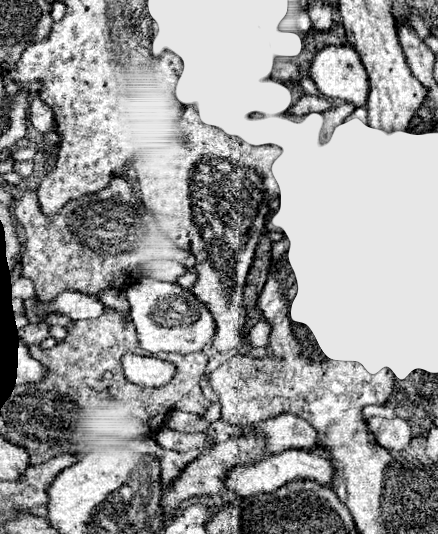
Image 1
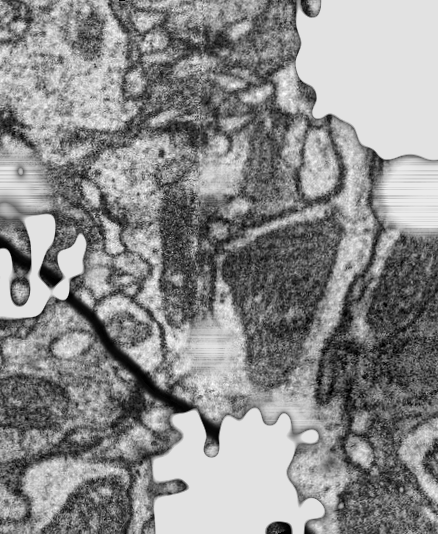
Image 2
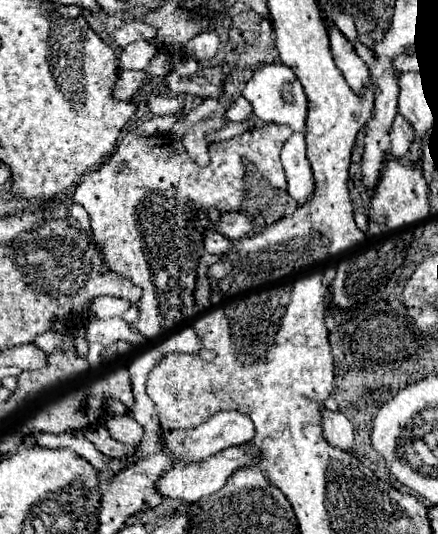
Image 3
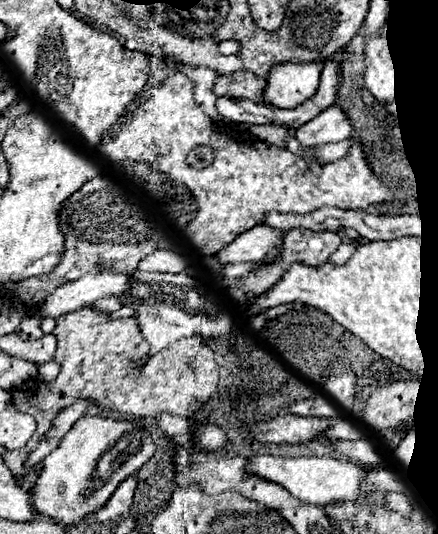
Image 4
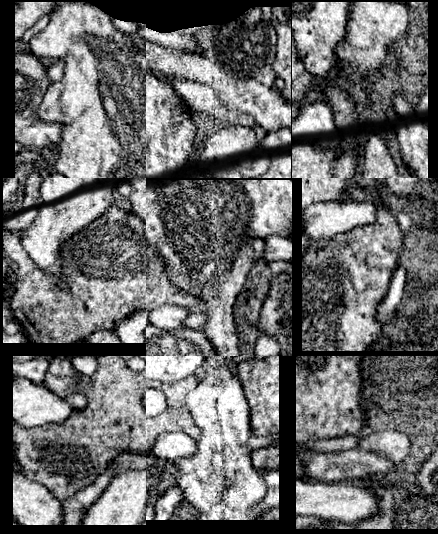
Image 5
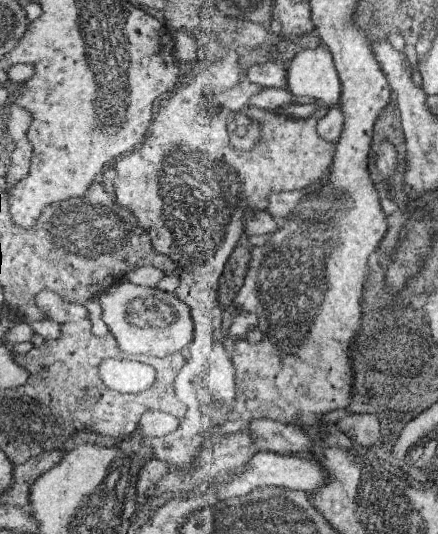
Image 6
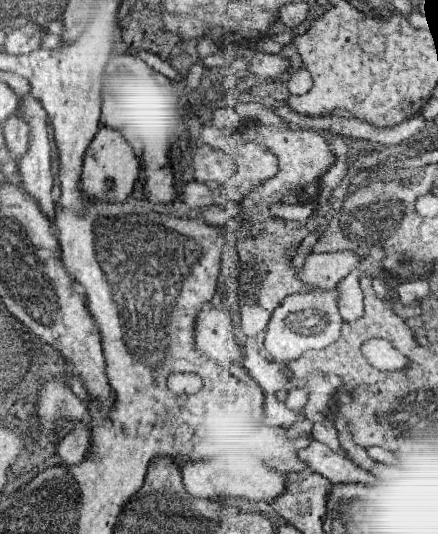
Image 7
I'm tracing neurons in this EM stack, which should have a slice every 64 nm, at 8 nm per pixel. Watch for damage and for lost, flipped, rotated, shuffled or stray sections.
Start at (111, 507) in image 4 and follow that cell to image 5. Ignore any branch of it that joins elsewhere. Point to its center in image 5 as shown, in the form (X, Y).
(164, 513)

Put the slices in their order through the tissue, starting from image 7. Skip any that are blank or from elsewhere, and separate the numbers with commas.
7, 2, 3, 1, 6, 5, 4

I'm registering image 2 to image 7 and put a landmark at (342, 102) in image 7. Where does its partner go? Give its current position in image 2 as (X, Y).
(85, 113)

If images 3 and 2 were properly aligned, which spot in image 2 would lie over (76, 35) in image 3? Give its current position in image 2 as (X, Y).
(102, 19)

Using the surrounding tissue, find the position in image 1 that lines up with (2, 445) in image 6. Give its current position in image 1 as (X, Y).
(30, 442)

